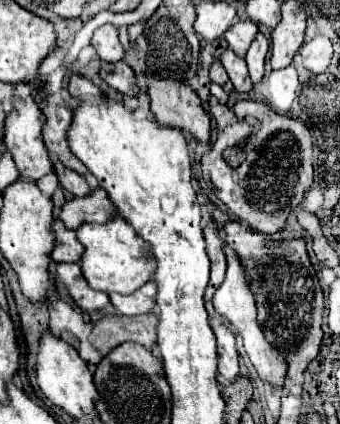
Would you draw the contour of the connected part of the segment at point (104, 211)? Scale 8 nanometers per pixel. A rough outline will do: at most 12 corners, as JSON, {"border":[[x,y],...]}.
{"border":[[108,194],[72,198],[60,210],[66,228],[106,224],[118,214]]}

